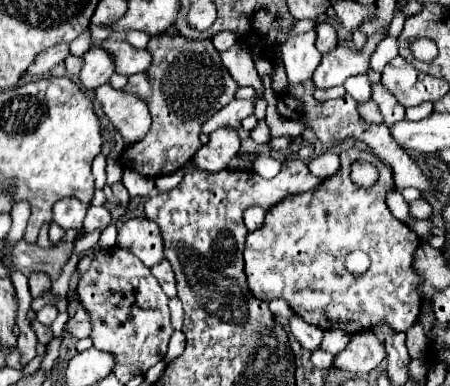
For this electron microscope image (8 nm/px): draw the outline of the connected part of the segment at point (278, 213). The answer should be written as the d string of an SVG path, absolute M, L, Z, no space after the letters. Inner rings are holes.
M350 148L340 152L340 170L322 180L314 190L290 196L268 210L264 226L248 232L246 248L244 248L244 272L248 278L250 292L260 300L274 300L282 298L294 310L296 316L304 318L306 322L330 330L340 328L348 334L368 332L374 330L378 324L388 324L394 332L406 332L410 326L416 324L422 298L420 298L420 284L422 278L414 268L414 254L420 246L420 238L408 226L402 226L386 206L386 194L394 190L394 178L390 166L386 166L380 158L370 152ZM354 160L366 160L380 170L378 184L372 188L360 188L350 180L350 164ZM354 250L362 250L370 256L372 264L364 274L352 274L346 270L344 262L346 256Z

